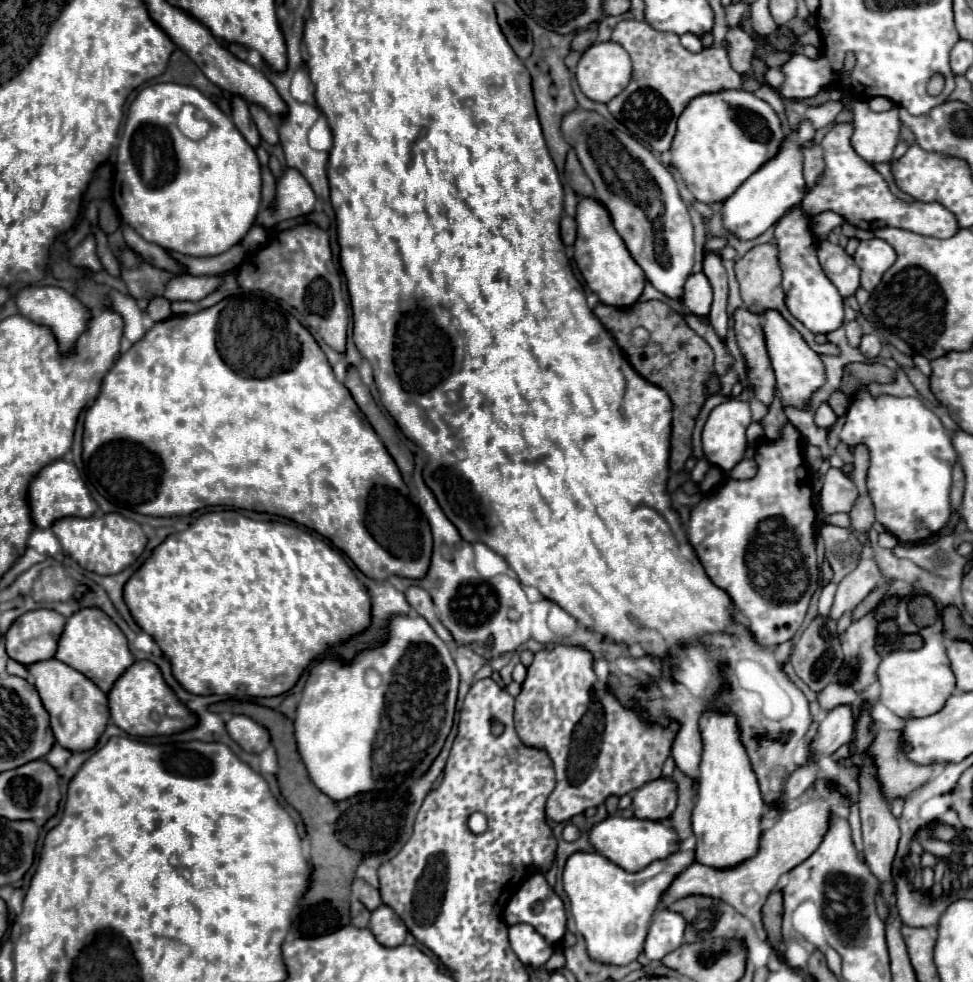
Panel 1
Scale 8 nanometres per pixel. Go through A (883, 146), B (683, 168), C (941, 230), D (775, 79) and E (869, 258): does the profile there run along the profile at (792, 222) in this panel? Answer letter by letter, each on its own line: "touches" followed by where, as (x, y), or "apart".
A: apart
B: apart
C: touches (804, 211)
D: apart
E: apart

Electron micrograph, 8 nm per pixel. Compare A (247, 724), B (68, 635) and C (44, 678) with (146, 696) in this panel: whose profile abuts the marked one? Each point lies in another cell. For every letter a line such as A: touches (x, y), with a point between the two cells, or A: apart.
A: apart
B: touches (119, 675)
C: touches (108, 706)

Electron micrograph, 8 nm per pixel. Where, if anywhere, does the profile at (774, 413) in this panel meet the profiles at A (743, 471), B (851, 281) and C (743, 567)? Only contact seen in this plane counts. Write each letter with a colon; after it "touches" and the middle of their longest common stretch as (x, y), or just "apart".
A: apart
B: apart
C: touches (778, 434)

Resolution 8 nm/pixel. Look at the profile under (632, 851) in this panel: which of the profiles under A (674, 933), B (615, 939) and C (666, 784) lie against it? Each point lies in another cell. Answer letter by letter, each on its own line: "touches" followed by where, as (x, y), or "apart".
A: apart
B: touches (639, 869)
C: touches (649, 819)

